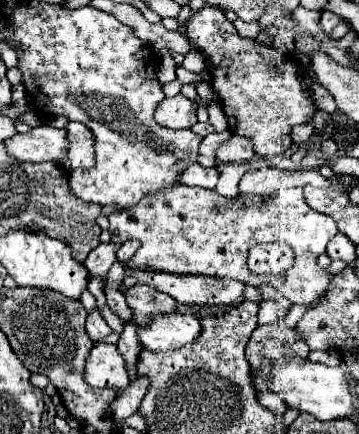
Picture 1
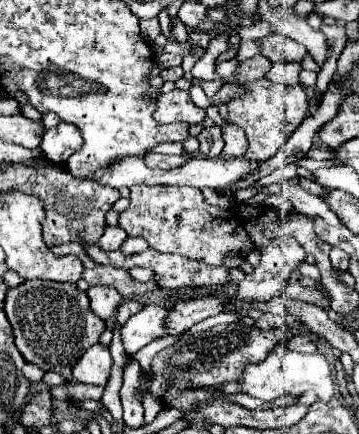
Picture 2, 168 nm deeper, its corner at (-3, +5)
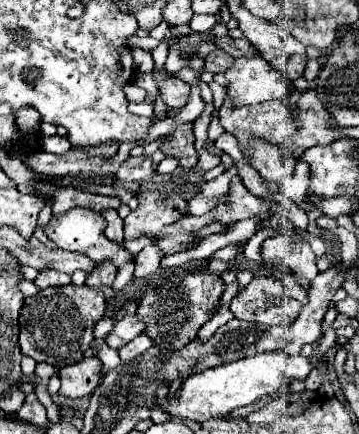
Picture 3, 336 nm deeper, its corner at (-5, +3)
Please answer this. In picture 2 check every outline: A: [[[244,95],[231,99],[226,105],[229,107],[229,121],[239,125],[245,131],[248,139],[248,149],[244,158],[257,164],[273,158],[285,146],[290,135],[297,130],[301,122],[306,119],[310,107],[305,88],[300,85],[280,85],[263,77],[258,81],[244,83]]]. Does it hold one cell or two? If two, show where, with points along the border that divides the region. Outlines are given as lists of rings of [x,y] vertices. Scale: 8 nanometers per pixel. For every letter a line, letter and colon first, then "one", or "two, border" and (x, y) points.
A: one

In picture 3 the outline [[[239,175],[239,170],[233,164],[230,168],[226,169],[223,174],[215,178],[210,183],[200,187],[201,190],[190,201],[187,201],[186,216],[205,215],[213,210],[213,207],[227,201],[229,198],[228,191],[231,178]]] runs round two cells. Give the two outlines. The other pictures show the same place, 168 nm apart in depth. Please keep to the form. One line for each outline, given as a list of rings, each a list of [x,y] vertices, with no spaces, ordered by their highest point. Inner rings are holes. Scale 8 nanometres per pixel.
[[[233,164],[230,168],[226,169],[223,174],[215,178],[214,181],[210,183],[205,182],[205,184],[200,187],[201,190],[198,194],[201,195],[201,197],[208,198],[223,197],[228,194],[231,178],[235,177],[235,175],[239,175],[239,170],[235,164]]]
[[[196,194],[190,201],[187,201],[186,206],[186,216],[194,216],[194,215],[205,215],[205,213],[209,213],[209,211],[213,210],[213,207],[219,205],[219,203],[223,203],[227,201],[229,195],[226,194],[221,198],[208,198],[201,197],[201,195]]]

